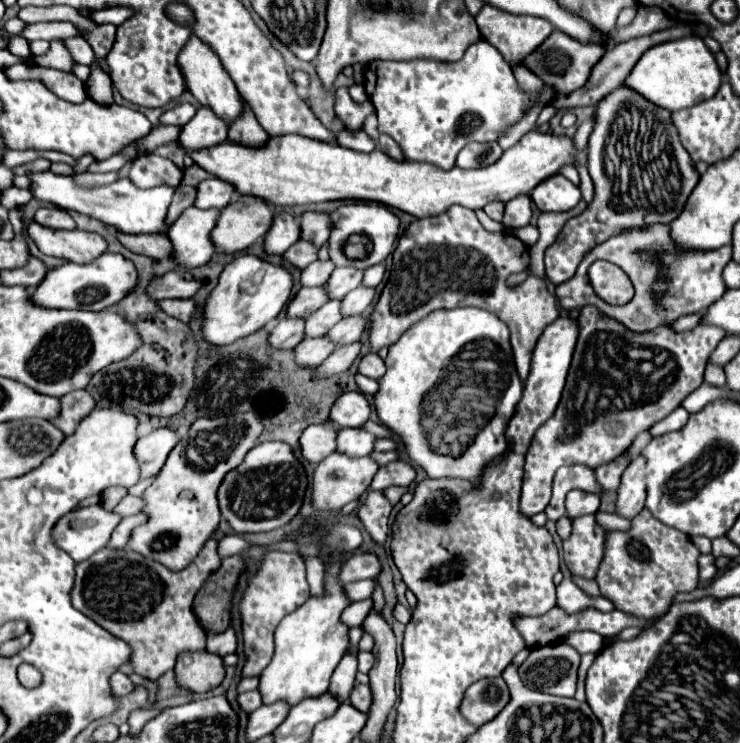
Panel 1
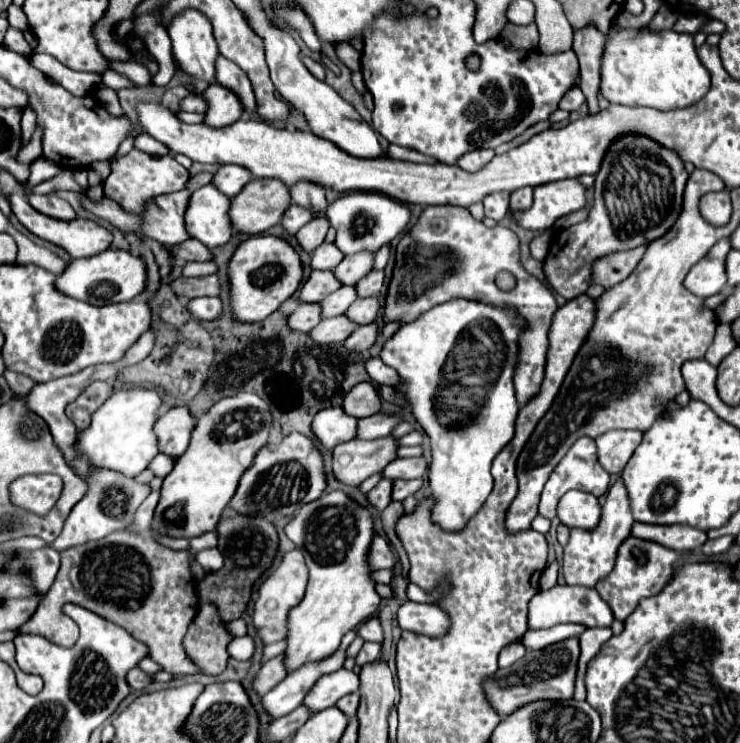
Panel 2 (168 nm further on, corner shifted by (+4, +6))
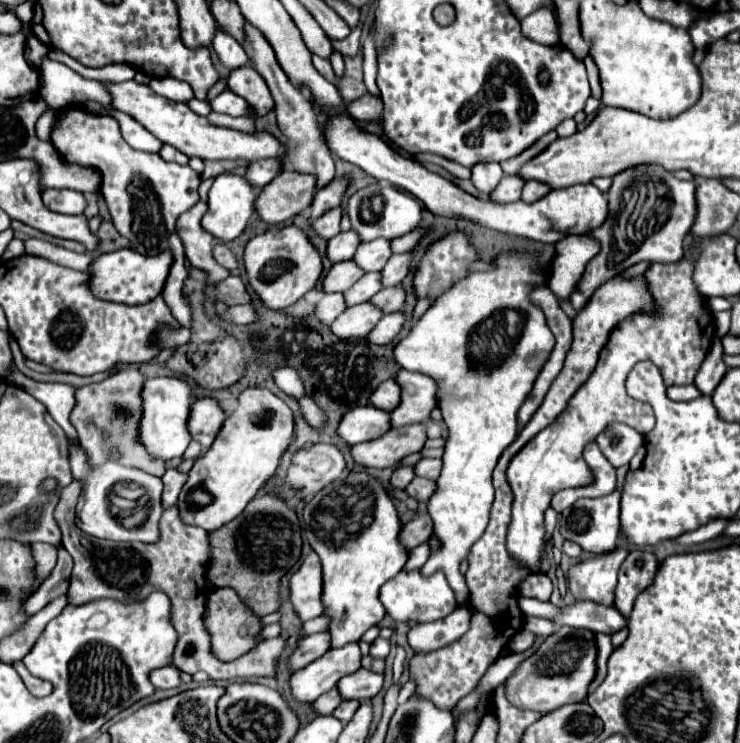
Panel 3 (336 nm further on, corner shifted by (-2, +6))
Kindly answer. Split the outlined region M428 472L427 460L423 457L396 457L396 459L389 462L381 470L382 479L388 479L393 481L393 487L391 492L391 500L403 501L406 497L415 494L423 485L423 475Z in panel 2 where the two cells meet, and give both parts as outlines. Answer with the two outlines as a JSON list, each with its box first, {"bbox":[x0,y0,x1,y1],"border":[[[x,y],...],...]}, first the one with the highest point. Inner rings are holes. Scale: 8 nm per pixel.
[{"bbox":[381,457,428,480],"border":[[[396,457],[396,459],[389,462],[384,467],[384,470],[381,470],[382,479],[388,480],[411,480],[423,478],[423,475],[428,472],[428,463],[427,460],[423,457]]]},{"bbox":[391,478,423,501],"border":[[[420,478],[404,480],[399,479],[393,481],[391,492],[391,500],[403,501],[406,497],[415,494],[423,485],[423,480]]]}]

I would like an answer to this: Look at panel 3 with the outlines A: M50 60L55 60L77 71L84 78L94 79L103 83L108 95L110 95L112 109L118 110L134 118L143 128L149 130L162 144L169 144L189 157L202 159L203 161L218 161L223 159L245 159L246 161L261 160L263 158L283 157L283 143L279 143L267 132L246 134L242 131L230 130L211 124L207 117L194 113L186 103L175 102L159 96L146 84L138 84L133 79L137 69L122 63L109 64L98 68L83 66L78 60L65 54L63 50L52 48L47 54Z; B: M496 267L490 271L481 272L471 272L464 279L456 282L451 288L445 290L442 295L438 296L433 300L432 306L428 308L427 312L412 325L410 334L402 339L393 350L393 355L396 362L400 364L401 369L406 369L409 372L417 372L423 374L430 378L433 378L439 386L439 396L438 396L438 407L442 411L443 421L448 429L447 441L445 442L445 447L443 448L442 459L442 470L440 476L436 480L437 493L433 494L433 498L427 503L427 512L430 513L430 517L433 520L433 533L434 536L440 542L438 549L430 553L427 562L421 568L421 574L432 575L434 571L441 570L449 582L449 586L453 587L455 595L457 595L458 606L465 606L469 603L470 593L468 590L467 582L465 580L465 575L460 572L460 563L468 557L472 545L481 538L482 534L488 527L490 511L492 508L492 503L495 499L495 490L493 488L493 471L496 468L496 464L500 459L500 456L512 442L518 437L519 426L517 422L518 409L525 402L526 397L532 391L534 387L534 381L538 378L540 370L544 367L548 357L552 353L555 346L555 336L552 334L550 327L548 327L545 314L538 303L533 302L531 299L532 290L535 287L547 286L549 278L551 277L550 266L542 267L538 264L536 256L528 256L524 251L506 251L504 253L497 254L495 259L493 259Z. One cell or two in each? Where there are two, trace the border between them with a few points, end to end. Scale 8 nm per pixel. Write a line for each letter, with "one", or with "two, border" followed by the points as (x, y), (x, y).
A: two, border (132, 79), (105, 81), (103, 83)
B: one

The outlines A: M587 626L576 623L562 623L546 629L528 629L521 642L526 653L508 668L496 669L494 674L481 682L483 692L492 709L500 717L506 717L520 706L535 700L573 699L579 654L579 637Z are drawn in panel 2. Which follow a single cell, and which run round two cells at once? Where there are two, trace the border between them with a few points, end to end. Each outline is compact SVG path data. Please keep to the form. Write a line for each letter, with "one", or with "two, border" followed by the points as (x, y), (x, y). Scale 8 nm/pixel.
A: two, border (578, 639), (570, 637), (551, 643), (543, 648), (526, 649)

